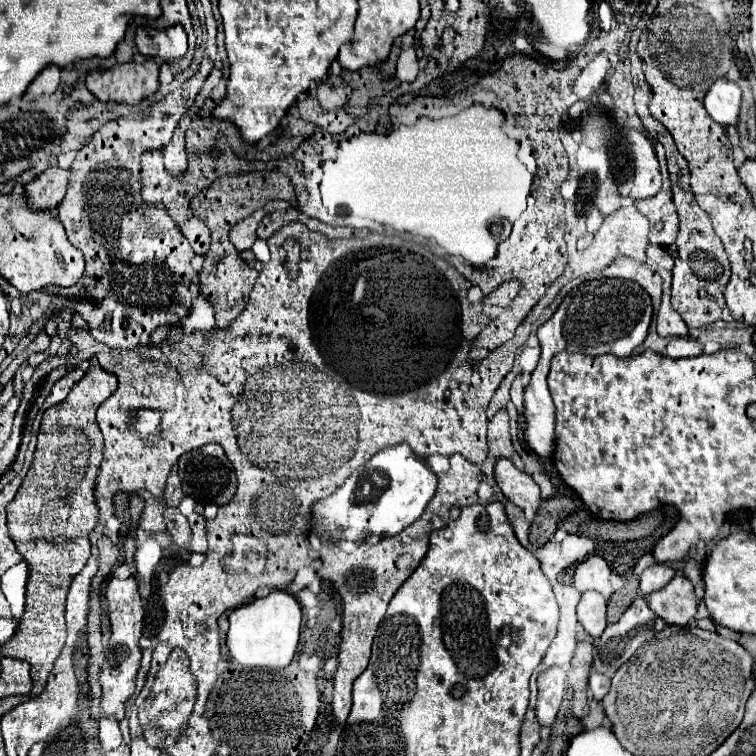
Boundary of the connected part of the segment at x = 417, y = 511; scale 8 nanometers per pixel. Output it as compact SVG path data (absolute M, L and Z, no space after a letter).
M409 444L383 448L361 470L355 470L335 494L313 506L311 528L317 530L321 538L333 536L335 540L353 542L369 536L395 536L419 520L435 490L437 476L425 464L425 458L415 454Z

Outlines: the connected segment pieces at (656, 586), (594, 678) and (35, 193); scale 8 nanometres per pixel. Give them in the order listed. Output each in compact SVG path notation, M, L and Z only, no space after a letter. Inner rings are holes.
M653 564L651 568L647 568L641 574L641 582L639 582L639 590L641 594L651 594L655 590L661 590L669 584L669 580L675 576L675 570L667 564Z
M591 672L591 676L589 676L589 690L591 690L595 700L603 700L603 696L609 692L609 682L611 680L605 674Z
M47 168L39 178L35 178L31 184L25 186L25 192L29 196L31 208L57 208L57 204L63 200L67 192L71 170L63 168Z

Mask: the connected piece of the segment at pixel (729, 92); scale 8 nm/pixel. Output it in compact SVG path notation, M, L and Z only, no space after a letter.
M717 80L705 96L705 110L721 126L737 126L741 116L741 88L731 80Z

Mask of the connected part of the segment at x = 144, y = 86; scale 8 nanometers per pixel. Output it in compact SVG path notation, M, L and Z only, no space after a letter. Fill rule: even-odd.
M145 58L143 64L127 62L115 64L103 72L87 74L87 88L99 100L137 104L143 98L155 94L159 86L159 64L153 58Z

